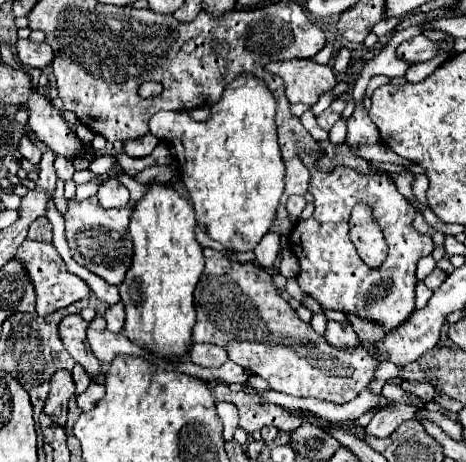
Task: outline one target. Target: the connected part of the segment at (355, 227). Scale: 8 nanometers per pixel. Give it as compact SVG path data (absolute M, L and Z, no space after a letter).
M355 205L349 219L349 235L359 257L371 269L377 269L387 257L387 243L369 205Z

